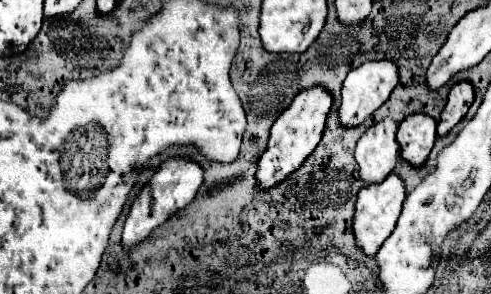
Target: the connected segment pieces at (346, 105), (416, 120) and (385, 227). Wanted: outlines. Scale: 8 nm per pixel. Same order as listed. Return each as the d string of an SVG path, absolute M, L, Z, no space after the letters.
M372 60L372 62L364 62L358 68L350 70L342 86L340 122L344 126L356 126L356 124L362 124L374 110L378 110L378 106L382 106L388 100L390 92L396 88L398 78L400 78L398 70L400 66L394 60Z
M410 114L400 122L400 154L414 166L422 166L436 140L436 120L426 114Z
M392 172L390 176L386 176L386 180L378 182L378 184L364 186L358 192L356 214L354 214L354 234L356 234L358 246L368 256L374 256L380 250L380 246L384 244L384 240L390 236L390 232L394 230L394 224L398 222L404 200L406 200L406 184L396 172Z

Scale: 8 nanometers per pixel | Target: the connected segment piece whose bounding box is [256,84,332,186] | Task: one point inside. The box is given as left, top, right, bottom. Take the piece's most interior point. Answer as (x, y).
(298, 130)

